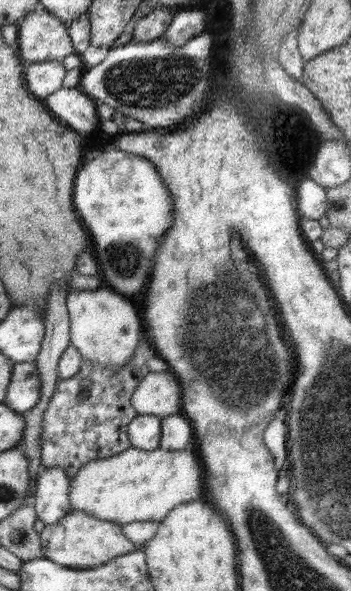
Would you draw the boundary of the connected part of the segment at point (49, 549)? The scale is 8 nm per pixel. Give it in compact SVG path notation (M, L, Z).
M80 511L70 512L58 523L46 526L40 533L40 545L44 558L51 559L60 566L79 570L94 569L115 557L132 553L140 548L126 535L122 535L122 526L118 523L98 519Z

